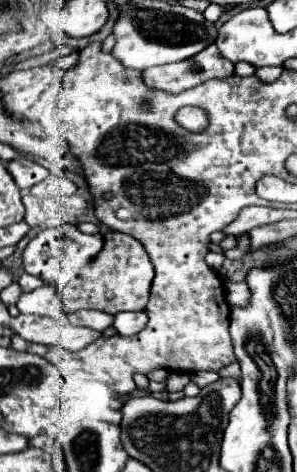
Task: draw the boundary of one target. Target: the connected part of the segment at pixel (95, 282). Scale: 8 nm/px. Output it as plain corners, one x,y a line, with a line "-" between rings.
108,231
104,235
102,251
88,265
84,265
84,281
78,287
64,287
60,291
60,297
66,313
78,309
100,309
110,315
116,315
120,311
142,311
148,303
152,279
154,267
144,247
126,233

